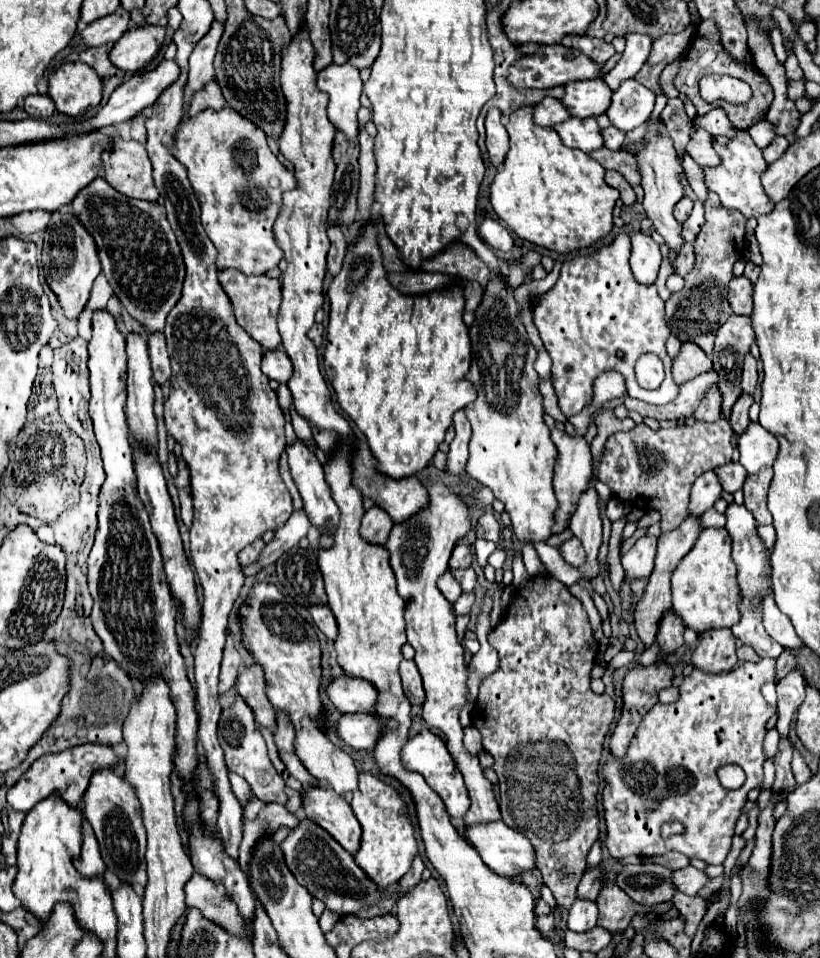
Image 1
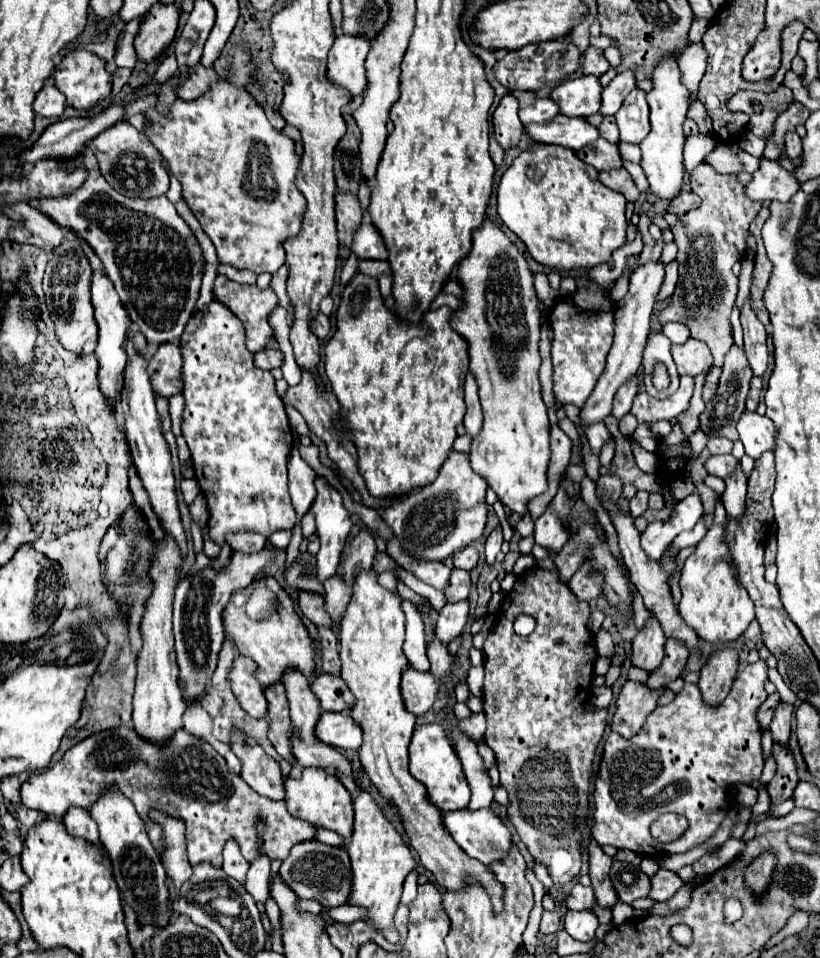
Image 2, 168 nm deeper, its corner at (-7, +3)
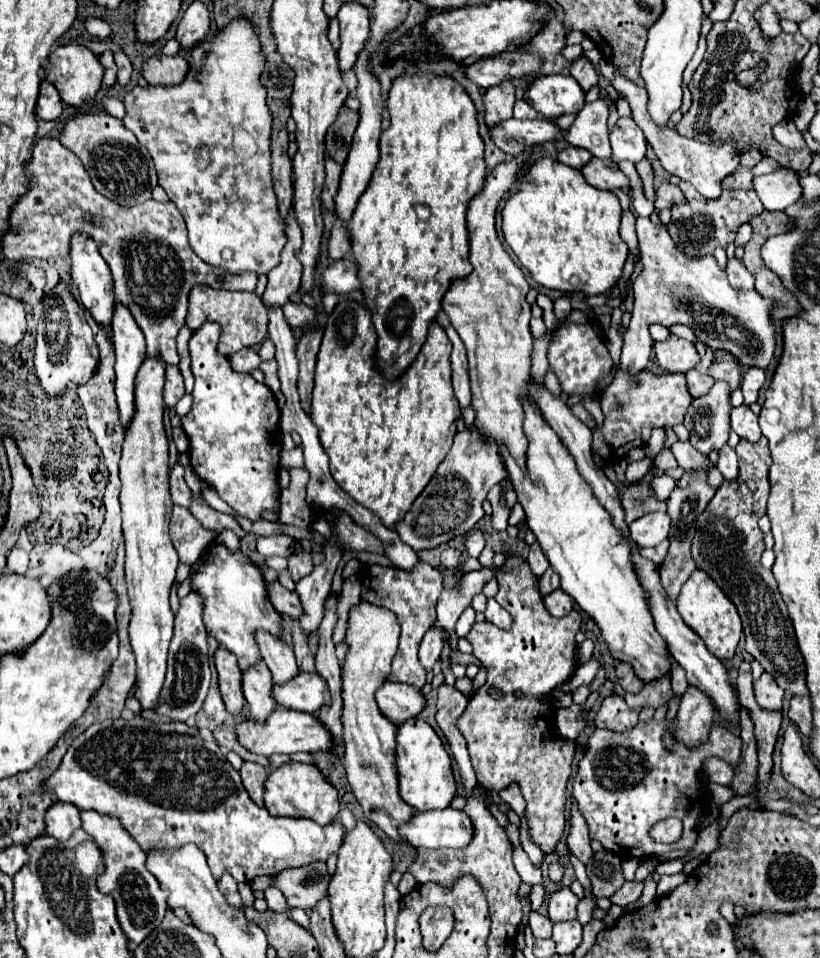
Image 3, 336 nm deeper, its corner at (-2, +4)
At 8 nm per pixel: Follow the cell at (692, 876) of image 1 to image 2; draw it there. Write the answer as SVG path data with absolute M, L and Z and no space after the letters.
M658 870L654 876L654 892L650 892L650 898L662 902L662 900L670 900L680 888L682 888L682 880L676 872L670 872L670 870Z

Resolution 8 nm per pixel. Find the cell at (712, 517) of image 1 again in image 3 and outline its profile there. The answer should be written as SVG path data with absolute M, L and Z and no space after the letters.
M669 539L661 541L661 543L659 543L659 545L655 545L655 547L637 547L637 551L639 551L645 559L653 561L655 565L659 565L659 563L665 559L667 549L669 549Z

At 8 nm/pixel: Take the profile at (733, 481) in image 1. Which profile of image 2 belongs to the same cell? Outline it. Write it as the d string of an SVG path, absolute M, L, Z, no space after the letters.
M732 454L726 456L710 456L706 462L706 470L718 478L728 478L738 466L738 460Z

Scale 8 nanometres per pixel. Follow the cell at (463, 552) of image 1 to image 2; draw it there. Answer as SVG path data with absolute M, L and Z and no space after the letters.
M468 546L466 550L454 554L454 566L458 566L458 568L472 570L476 566L476 562L478 562L478 552L474 546Z

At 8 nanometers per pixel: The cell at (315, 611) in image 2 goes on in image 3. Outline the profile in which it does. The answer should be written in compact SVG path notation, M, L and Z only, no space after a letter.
M273 581L267 585L269 601L273 603L275 611L281 615L289 615L293 619L301 617L301 603L297 603L297 593L291 593L281 587L279 581Z

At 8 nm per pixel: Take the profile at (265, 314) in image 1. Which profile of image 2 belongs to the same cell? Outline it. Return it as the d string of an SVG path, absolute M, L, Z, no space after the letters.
M218 274L216 282L214 282L214 296L224 302L236 316L240 316L242 324L246 326L246 346L250 346L252 352L260 352L264 350L272 340L274 340L274 330L268 322L268 314L274 312L274 308L278 308L278 296L274 294L272 288L258 288L258 286L248 286L248 284L238 284L234 280L230 280L224 274Z

